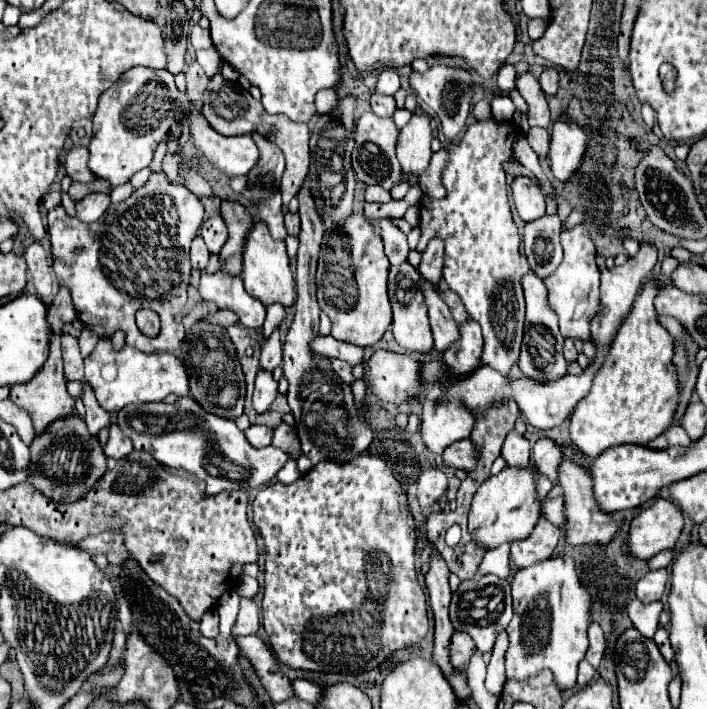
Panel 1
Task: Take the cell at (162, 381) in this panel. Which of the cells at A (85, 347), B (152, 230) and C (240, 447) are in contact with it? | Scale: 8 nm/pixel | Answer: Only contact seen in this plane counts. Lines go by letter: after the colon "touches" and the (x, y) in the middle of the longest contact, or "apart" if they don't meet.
A: touches (93, 349)
B: touches (150, 353)
C: touches (138, 403)

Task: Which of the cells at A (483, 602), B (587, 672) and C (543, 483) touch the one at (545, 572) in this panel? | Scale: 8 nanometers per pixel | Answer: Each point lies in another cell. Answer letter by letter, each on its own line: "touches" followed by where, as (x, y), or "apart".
A: touches (511, 606)
B: touches (577, 672)
C: apart

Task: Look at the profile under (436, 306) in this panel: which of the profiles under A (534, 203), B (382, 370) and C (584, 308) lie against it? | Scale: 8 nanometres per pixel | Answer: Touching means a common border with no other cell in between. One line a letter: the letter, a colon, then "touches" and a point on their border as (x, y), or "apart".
A: apart
B: apart
C: apart

